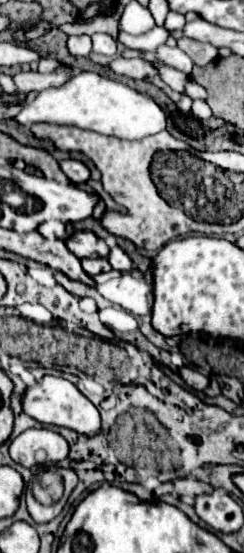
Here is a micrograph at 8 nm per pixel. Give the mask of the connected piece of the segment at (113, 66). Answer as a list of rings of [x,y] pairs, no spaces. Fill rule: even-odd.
[[[116,56],[110,62],[108,68],[112,72],[116,72],[116,74],[128,76],[130,80],[144,80],[144,78],[150,78],[150,76],[158,76],[154,66],[148,60],[144,60],[144,58],[122,58],[122,56]]]

